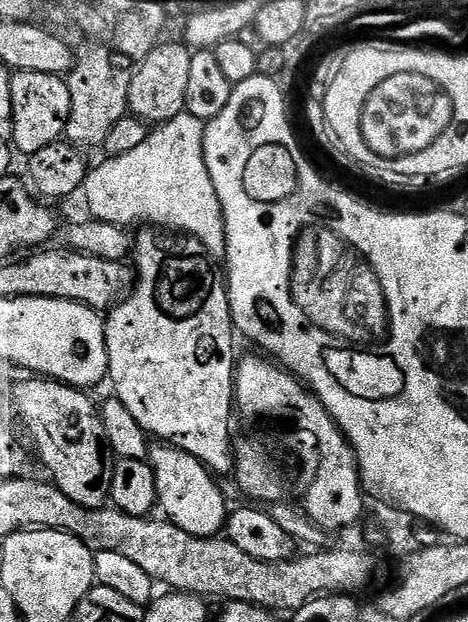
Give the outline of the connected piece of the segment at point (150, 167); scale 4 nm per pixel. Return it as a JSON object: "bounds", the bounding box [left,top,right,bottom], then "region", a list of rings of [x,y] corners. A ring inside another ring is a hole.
{"bounds":[84,113,226,261],"region":[[[183,113],[172,117],[167,123],[155,126],[147,139],[136,149],[131,149],[129,153],[120,153],[103,158],[103,163],[99,167],[91,166],[86,172],[84,184],[84,196],[86,195],[86,207],[91,211],[93,218],[100,223],[116,223],[127,225],[126,223],[142,223],[138,225],[153,225],[158,229],[173,229],[184,235],[191,235],[193,239],[198,239],[200,245],[204,245],[206,252],[215,261],[225,260],[226,257],[226,230],[224,229],[224,217],[222,216],[222,206],[220,197],[216,197],[216,187],[212,185],[212,177],[208,177],[208,165],[204,161],[204,133],[206,123],[196,117]]]}

